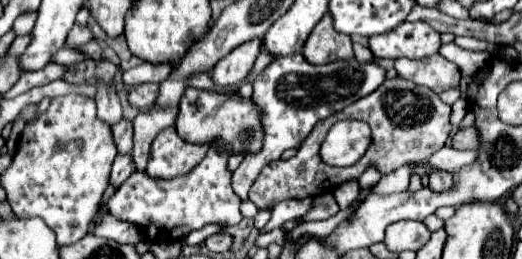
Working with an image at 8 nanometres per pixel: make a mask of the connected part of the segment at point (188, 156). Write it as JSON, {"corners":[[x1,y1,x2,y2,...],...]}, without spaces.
{"corners":[[167,127,155,137,151,145,147,173,161,179,185,175,207,155,207,151,209,145,187,143,177,135,175,127]]}

